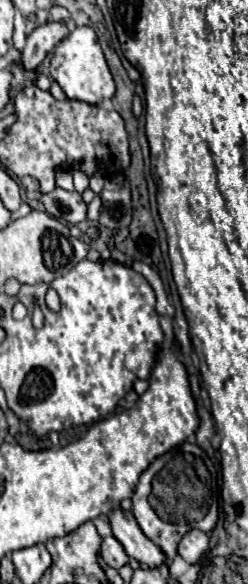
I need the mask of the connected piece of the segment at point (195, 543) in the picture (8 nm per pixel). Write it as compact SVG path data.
M192 529L190 533L186 533L178 545L178 555L186 561L186 563L196 563L208 549L208 535Z

